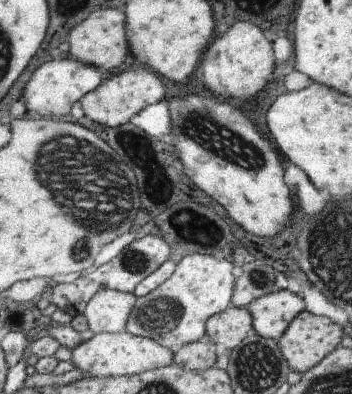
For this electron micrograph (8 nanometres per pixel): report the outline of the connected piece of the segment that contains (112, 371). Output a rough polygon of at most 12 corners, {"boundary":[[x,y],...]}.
{"boundary":[[99,333],[70,362],[91,378],[133,377],[174,364],[149,337]]}

